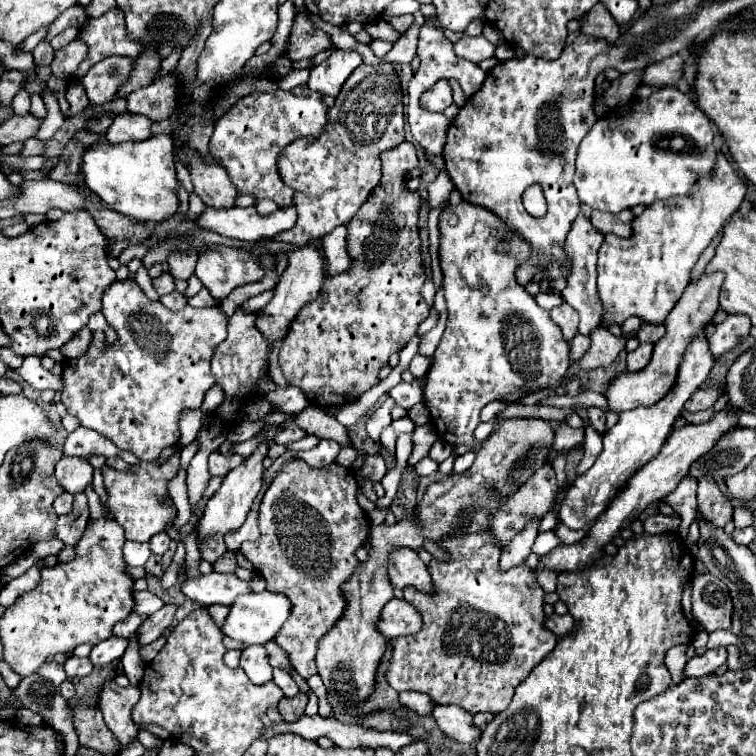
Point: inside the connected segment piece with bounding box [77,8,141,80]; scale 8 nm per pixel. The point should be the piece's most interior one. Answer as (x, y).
(105, 36)

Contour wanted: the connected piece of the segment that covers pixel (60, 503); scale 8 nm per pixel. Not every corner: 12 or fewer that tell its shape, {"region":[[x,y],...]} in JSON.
{"region":[[73,494],[57,496],[53,502],[57,514],[67,514],[73,506]]}

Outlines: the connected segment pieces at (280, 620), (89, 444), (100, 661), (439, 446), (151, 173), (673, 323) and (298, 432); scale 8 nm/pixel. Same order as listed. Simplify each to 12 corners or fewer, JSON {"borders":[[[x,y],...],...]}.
{"borders":[[[279,592],[241,596],[223,632],[267,644],[291,616]],[[79,428],[65,440],[67,456],[119,456],[130,465],[138,458],[117,448],[99,432]],[[111,636],[93,646],[89,658],[105,666],[123,656],[125,638]],[[437,440],[429,456],[439,464],[452,453],[449,443]],[[171,134],[99,140],[85,184],[139,222],[177,212]],[[721,274],[685,288],[641,372],[607,388],[613,412],[673,390],[689,342],[719,310]],[[299,426],[281,428],[275,436],[277,444],[289,444],[305,438]]]}

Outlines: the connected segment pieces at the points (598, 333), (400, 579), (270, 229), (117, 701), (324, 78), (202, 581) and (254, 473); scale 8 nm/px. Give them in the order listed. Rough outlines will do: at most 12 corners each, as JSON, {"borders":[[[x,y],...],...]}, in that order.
{"borders":[[[605,326],[591,332],[589,354],[570,366],[561,385],[581,369],[609,366],[625,350],[625,336]],[[415,550],[389,554],[389,580],[395,588],[431,592],[431,576]],[[255,206],[205,210],[197,228],[255,242],[293,228],[297,210],[259,216]],[[101,686],[101,712],[119,750],[137,740],[131,718],[141,692]],[[335,50],[311,68],[307,86],[339,96],[361,64],[357,52]],[[203,574],[183,592],[201,606],[231,606],[249,594],[249,582],[235,574]],[[261,444],[207,500],[197,540],[235,532],[263,482]]]}

